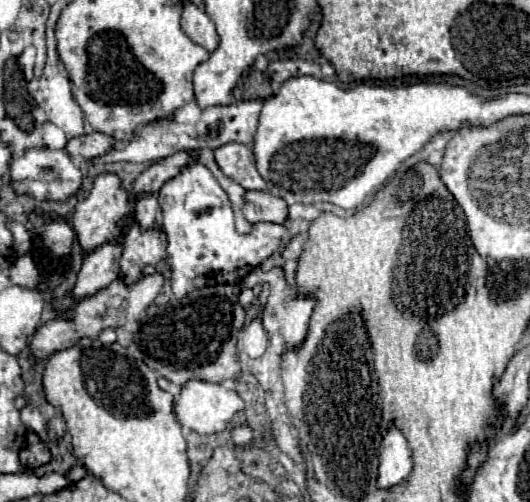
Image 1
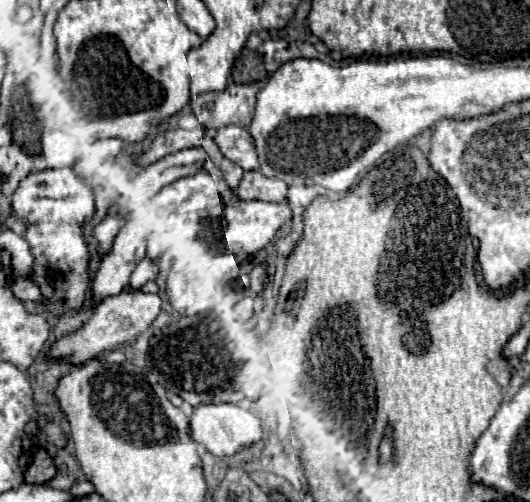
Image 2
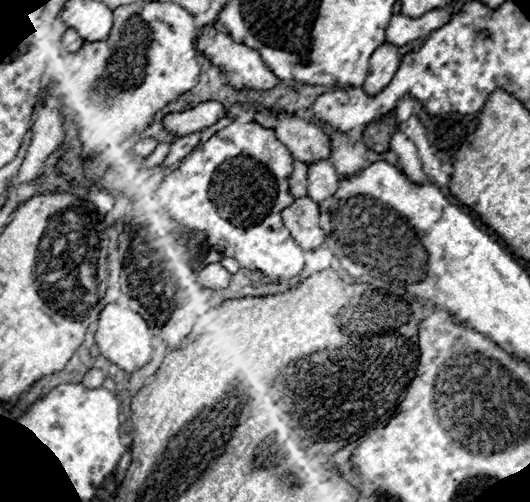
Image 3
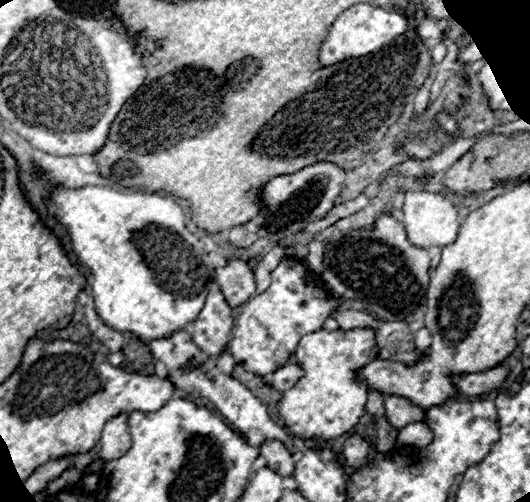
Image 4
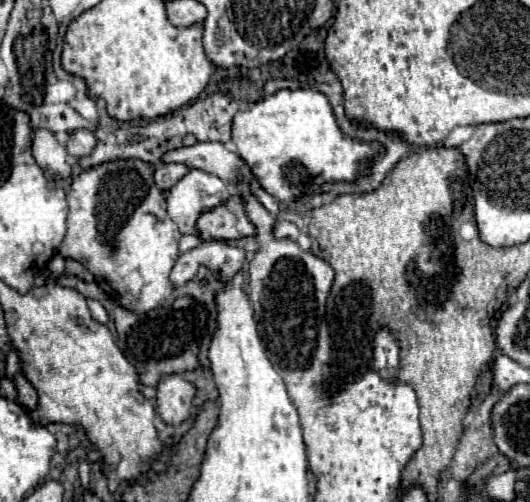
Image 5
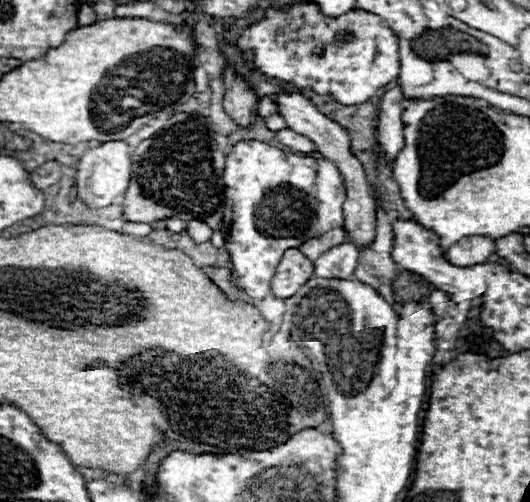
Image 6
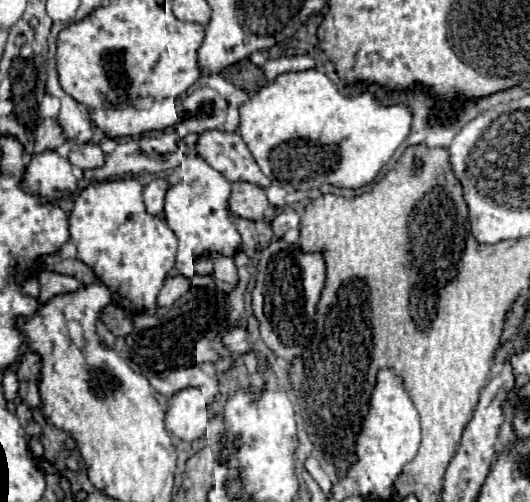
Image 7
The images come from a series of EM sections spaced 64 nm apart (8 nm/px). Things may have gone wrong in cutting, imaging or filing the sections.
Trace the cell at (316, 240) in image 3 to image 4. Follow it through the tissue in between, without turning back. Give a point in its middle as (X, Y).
(237, 280)

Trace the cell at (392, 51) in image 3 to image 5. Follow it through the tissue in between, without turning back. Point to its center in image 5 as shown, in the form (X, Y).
(182, 13)

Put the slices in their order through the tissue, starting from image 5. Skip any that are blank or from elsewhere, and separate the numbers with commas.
5, 7, 4, 1, 2, 6, 3

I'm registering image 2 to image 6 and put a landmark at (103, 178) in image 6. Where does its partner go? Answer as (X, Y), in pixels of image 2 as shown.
(235, 429)

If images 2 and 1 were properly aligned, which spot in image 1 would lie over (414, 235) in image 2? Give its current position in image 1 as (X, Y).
(422, 253)

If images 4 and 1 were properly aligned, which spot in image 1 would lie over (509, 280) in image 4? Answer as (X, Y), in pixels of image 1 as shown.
(103, 436)

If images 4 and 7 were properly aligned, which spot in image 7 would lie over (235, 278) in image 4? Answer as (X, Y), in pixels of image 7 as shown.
(258, 199)

